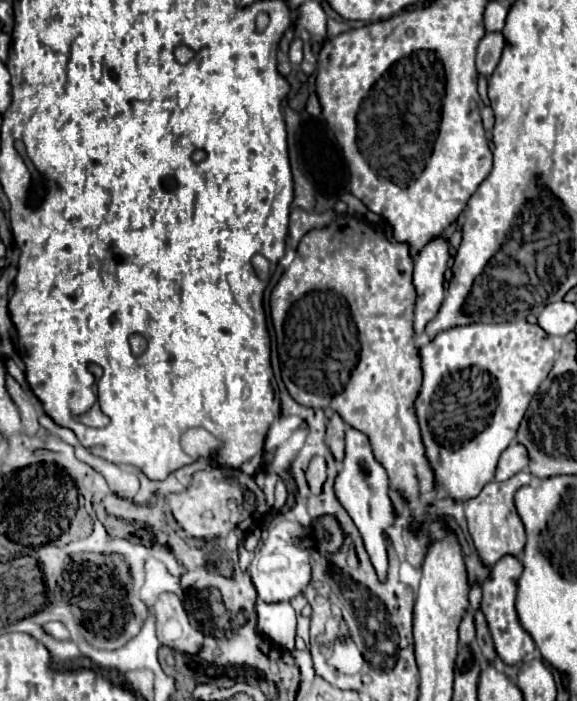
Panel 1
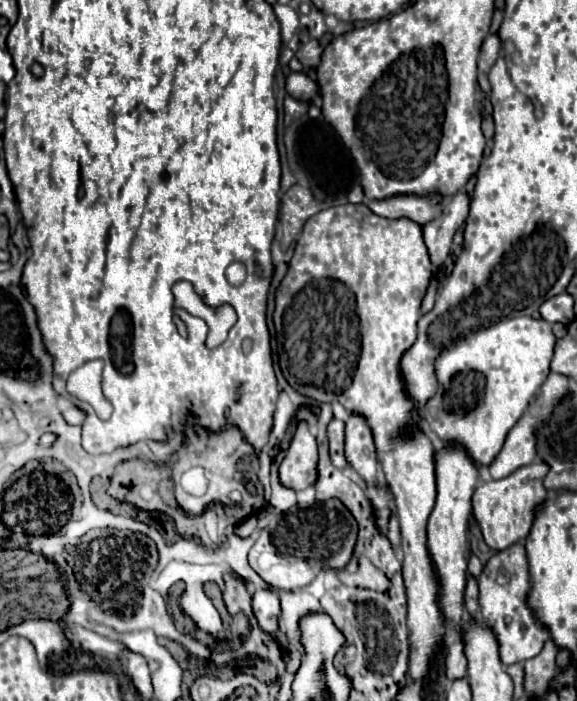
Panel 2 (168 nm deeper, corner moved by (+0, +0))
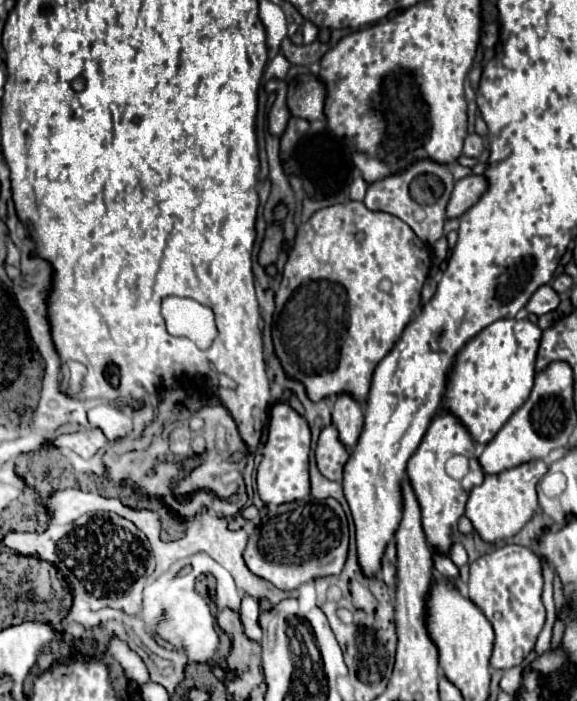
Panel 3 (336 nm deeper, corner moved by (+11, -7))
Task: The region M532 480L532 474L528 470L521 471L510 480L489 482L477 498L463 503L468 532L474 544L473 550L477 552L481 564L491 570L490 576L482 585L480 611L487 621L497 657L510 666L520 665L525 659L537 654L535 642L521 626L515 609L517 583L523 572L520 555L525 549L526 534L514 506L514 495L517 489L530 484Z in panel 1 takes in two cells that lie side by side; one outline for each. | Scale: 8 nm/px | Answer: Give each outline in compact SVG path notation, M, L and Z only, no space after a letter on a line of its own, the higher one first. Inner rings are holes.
M528 470L521 471L511 477L510 480L489 482L483 487L477 498L463 503L468 532L474 544L473 550L477 552L483 566L491 568L503 556L513 556L520 559L520 555L525 549L526 534L523 522L514 506L514 495L517 489L530 484L532 480L532 474Z
M503 556L490 570L490 576L482 585L483 599L480 603L480 611L487 621L497 657L510 666L520 665L525 659L537 654L535 642L529 632L521 626L515 609L517 583L523 572L523 565L518 558Z

